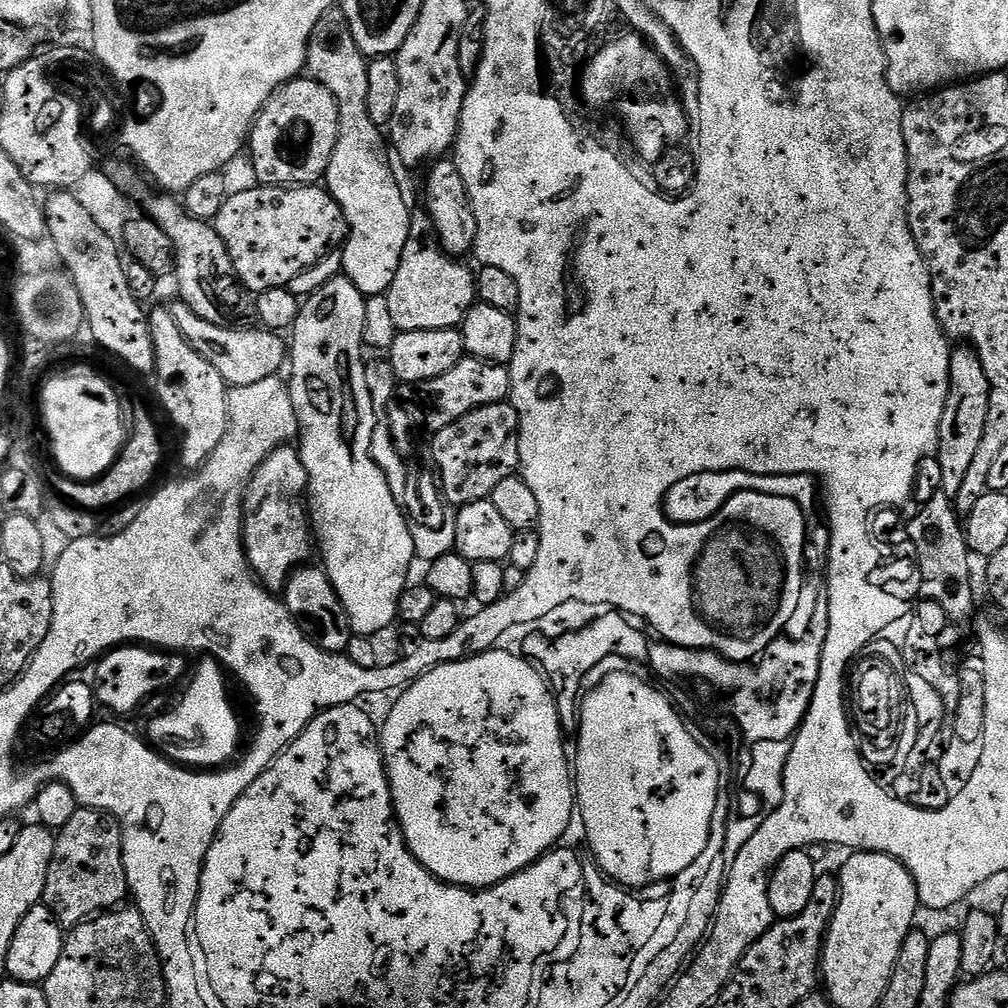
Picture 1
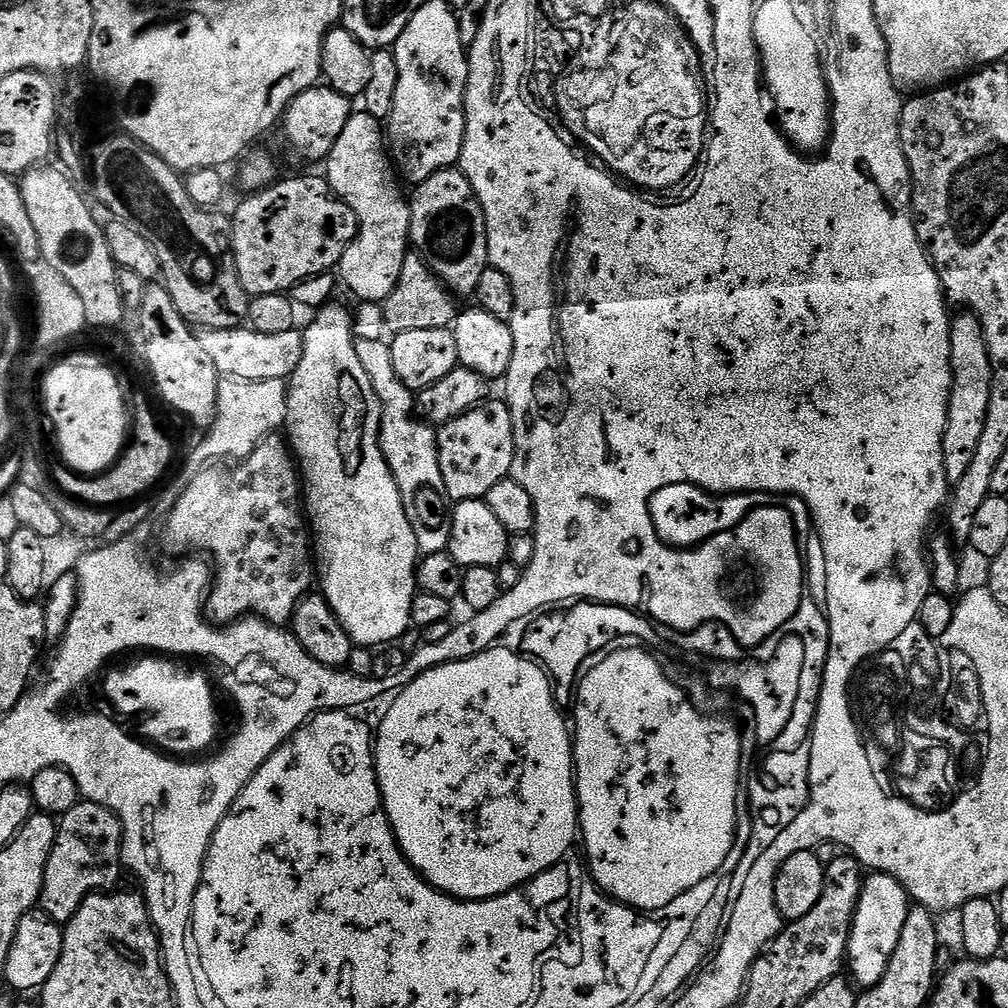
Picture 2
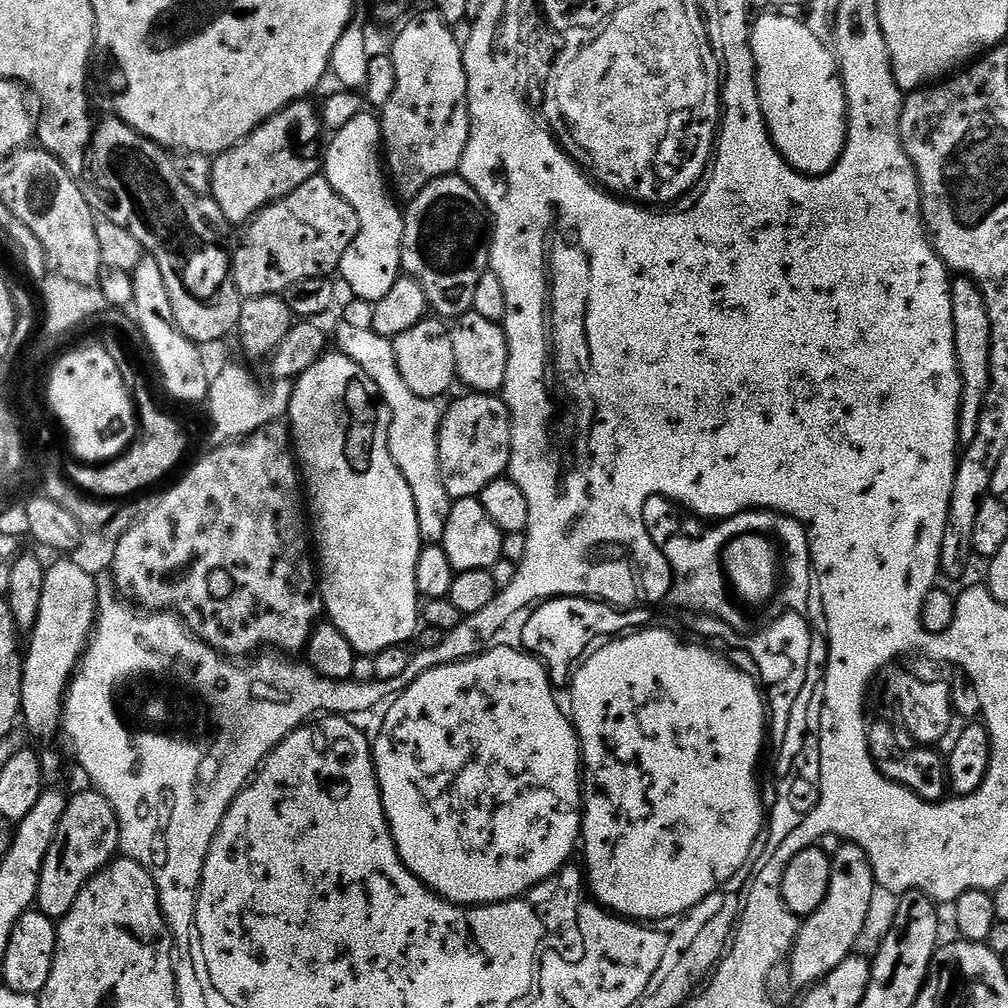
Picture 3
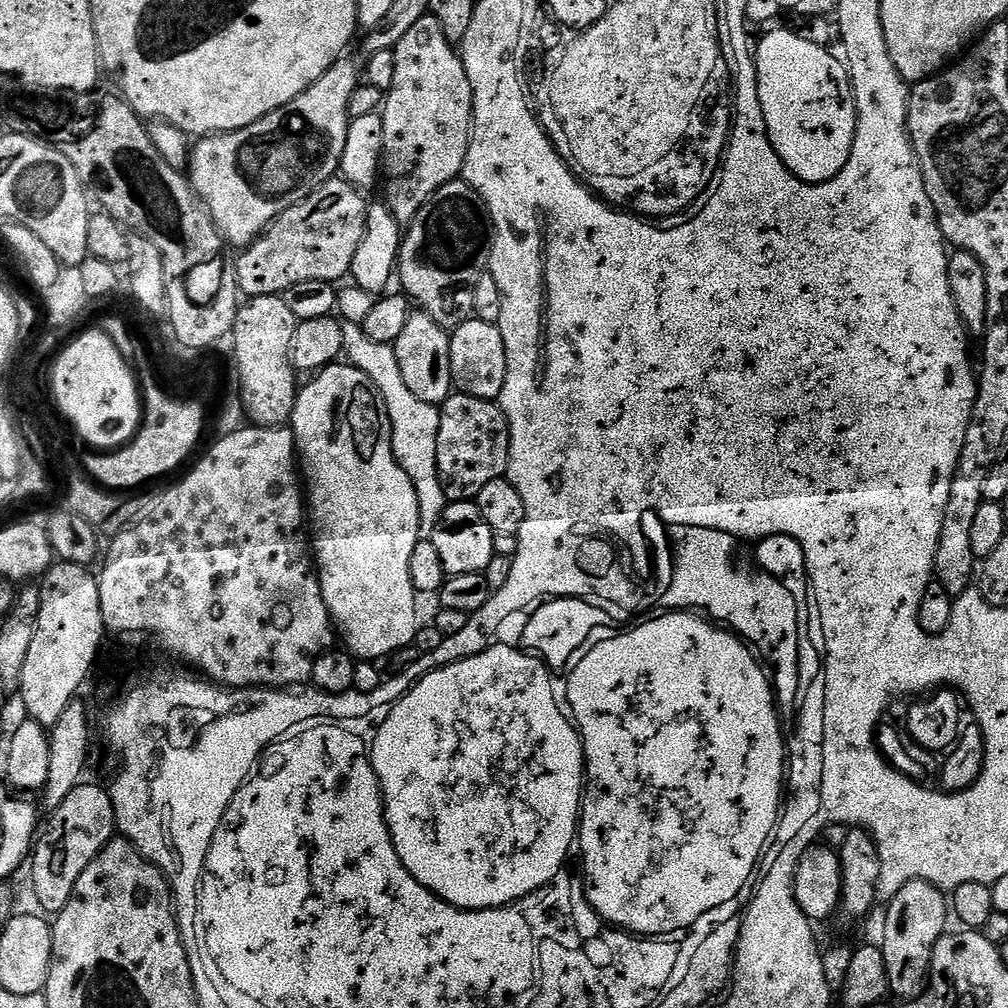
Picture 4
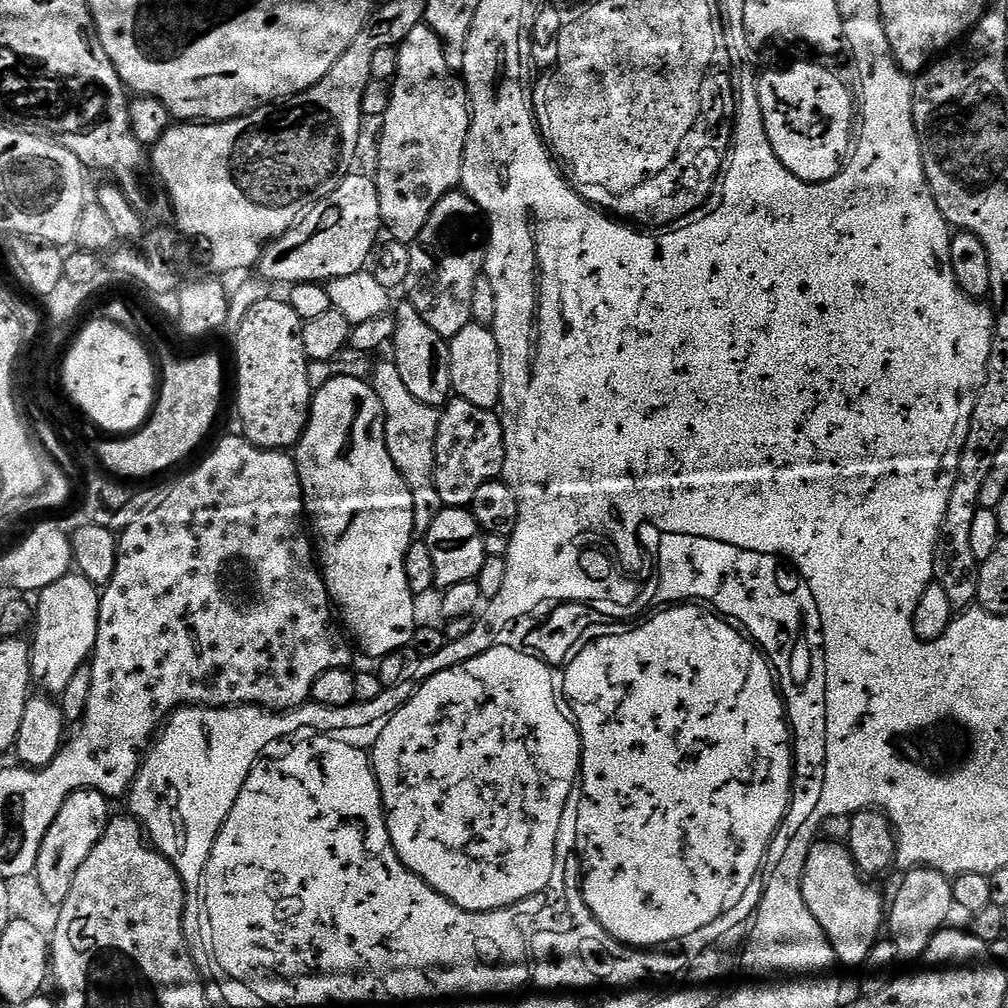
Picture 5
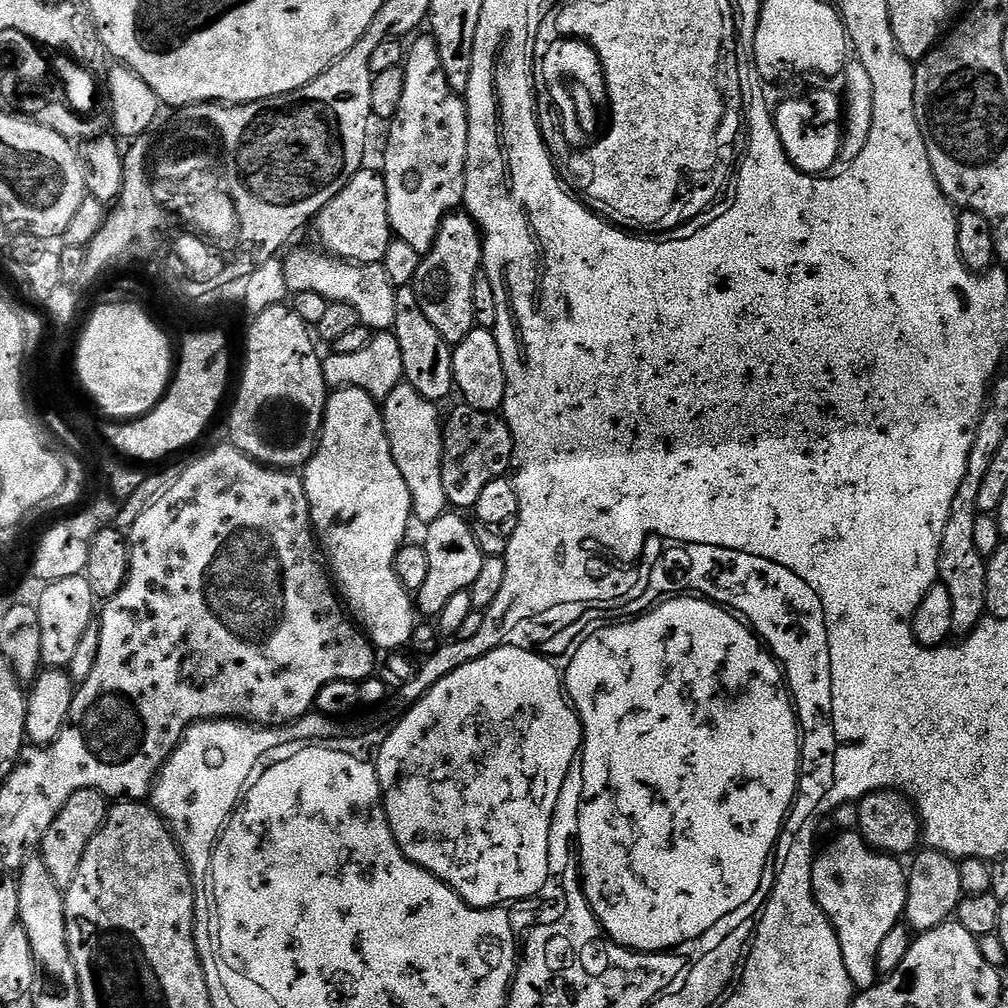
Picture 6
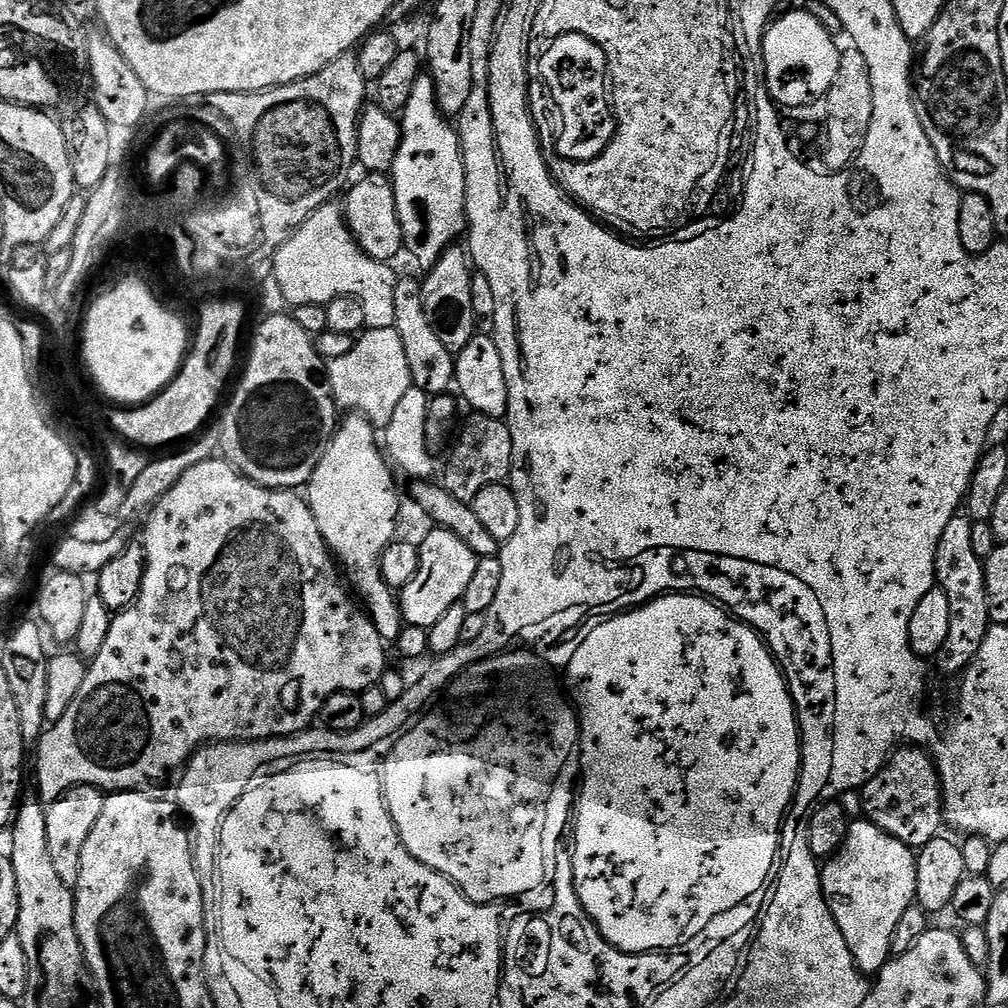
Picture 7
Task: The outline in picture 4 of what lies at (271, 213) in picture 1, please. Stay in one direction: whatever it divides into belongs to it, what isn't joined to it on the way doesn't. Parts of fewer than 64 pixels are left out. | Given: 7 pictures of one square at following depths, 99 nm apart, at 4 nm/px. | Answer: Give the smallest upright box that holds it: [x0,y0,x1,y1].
[236,178,369,297]

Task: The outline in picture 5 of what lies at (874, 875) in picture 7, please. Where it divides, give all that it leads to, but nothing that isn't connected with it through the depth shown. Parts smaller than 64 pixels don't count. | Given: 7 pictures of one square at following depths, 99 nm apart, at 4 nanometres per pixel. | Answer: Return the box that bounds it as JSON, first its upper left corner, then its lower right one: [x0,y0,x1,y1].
[802,838,886,968]

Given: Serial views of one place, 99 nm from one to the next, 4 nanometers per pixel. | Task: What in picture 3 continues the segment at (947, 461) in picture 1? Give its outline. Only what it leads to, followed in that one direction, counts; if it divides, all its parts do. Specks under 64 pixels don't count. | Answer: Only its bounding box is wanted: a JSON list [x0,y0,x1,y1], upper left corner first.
[950,275,990,446]

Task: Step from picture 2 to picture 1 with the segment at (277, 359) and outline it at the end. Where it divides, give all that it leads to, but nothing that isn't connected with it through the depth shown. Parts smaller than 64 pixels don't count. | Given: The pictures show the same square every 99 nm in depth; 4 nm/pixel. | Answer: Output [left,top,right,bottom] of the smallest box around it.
[171,302,290,388]

